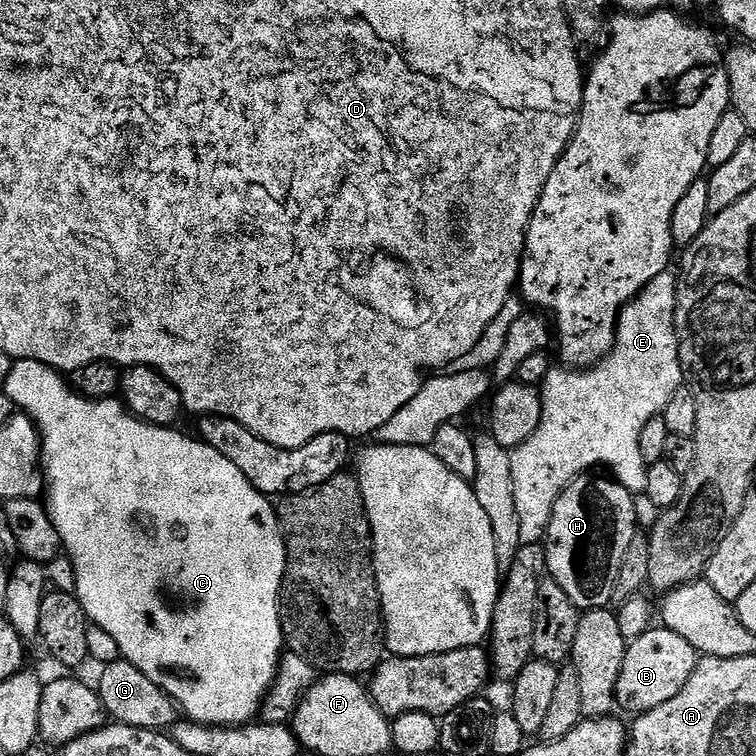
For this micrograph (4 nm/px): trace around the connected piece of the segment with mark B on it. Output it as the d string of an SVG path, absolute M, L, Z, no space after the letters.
M663 626L649 628L642 638L628 645L622 662L622 674L618 674L617 705L631 714L639 714L654 710L654 706L662 706L662 702L670 702L670 698L676 697L678 690L690 682L697 659L694 646L690 646L686 638L674 634L674 630Z

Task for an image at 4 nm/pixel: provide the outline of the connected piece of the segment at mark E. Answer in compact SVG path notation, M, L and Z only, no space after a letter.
M671 271L658 274L658 278L654 278L654 282L650 282L645 286L644 291L640 292L630 301L630 303L620 312L620 321L616 324L616 344L612 347L612 353L605 358L600 364L595 364L593 368L583 370L573 370L567 366L552 366L546 378L538 388L540 401L542 402L542 422L538 424L538 430L526 438L526 442L522 442L522 446L511 449L513 464L513 482L514 482L514 499L517 503L519 525L521 526L521 542L522 544L539 544L547 537L548 523L552 517L552 508L558 502L561 492L568 487L572 481L577 480L579 476L591 473L601 464L623 488L627 488L633 494L643 494L646 490L646 474L648 473L648 465L644 463L642 458L642 449L638 447L638 438L642 434L642 426L646 426L646 422L650 422L650 418L661 415L663 413L666 402L670 402L670 398L674 398L674 394L679 392L686 380L684 367L680 365L680 335L676 333L676 285L677 277Z

